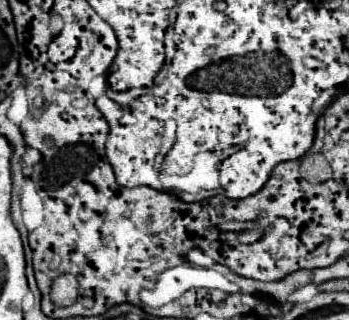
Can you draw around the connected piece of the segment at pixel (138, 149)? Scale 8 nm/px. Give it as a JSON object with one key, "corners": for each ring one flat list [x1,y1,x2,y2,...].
{"corners":[[106,94,101,95,95,100,95,105,104,115,109,124,109,138,107,138,107,158,113,166,115,178,121,186,125,188,133,188,133,186,151,186,151,188,161,188,159,180,157,180,157,170,155,170,155,158,159,154,161,148,161,138,157,128,143,128,139,124,139,128,133,126,121,126,119,118,122,112,121,107,107,97]]}

